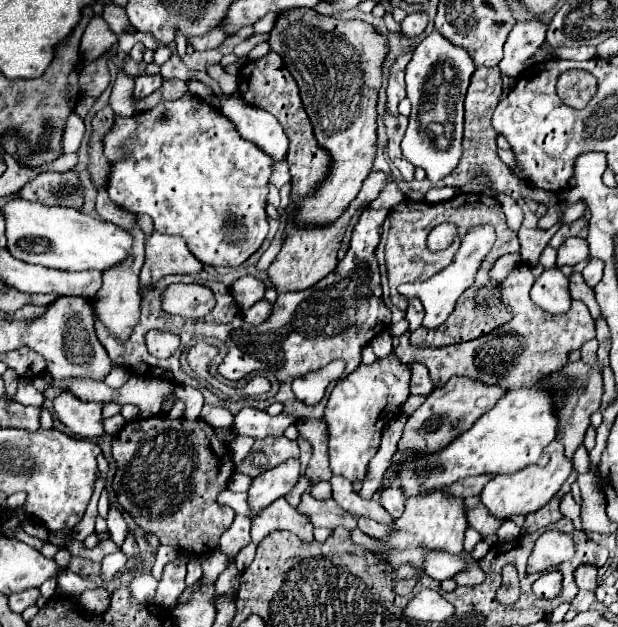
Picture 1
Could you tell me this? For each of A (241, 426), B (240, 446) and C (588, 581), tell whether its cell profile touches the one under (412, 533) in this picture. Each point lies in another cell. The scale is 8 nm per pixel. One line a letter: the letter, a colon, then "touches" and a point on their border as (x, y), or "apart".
A: apart
B: apart
C: apart

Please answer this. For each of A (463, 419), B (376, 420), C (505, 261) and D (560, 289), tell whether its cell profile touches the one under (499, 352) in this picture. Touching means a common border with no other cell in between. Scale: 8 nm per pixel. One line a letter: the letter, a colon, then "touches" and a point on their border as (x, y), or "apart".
A: touches (471, 379)
B: touches (398, 358)
C: touches (509, 272)
D: touches (541, 308)

